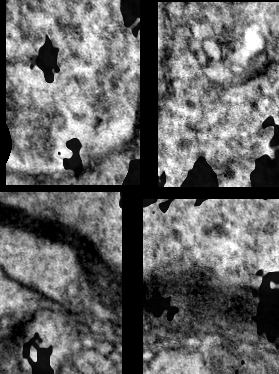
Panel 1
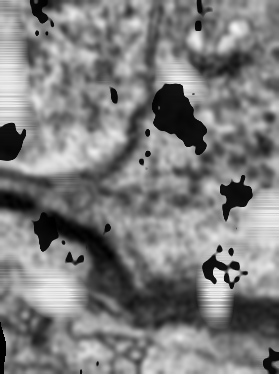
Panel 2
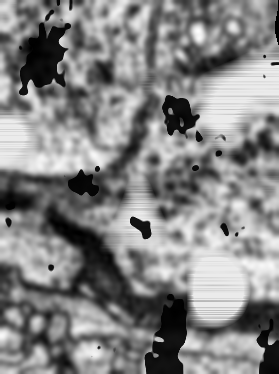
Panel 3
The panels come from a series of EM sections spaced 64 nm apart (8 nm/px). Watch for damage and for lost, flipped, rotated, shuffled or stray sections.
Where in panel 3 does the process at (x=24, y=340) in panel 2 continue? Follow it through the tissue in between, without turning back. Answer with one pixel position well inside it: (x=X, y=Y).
(x=15, y=358)

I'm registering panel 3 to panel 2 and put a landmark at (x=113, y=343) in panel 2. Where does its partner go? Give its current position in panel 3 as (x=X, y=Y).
(x=113, y=343)

